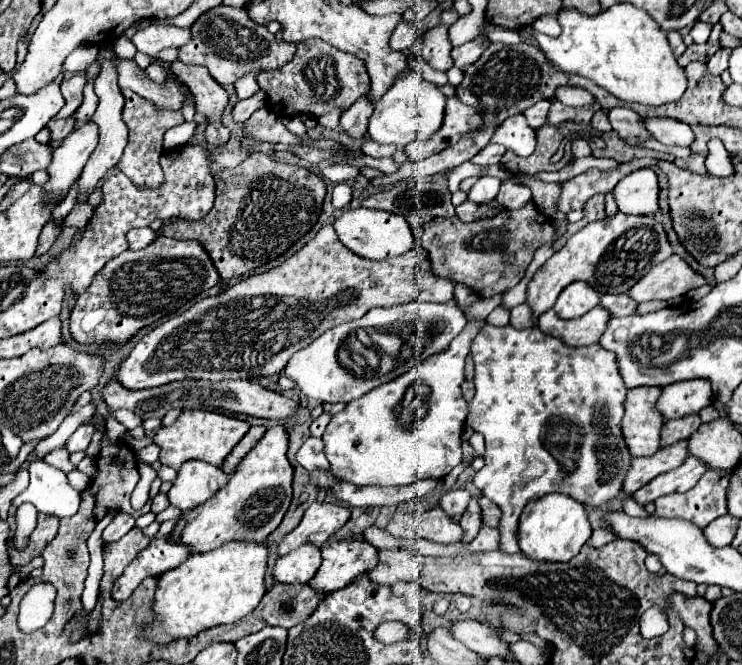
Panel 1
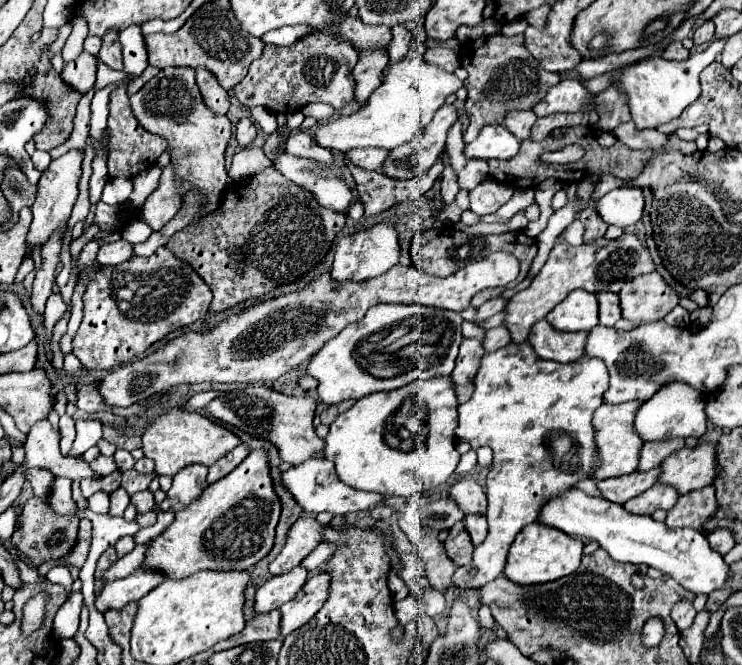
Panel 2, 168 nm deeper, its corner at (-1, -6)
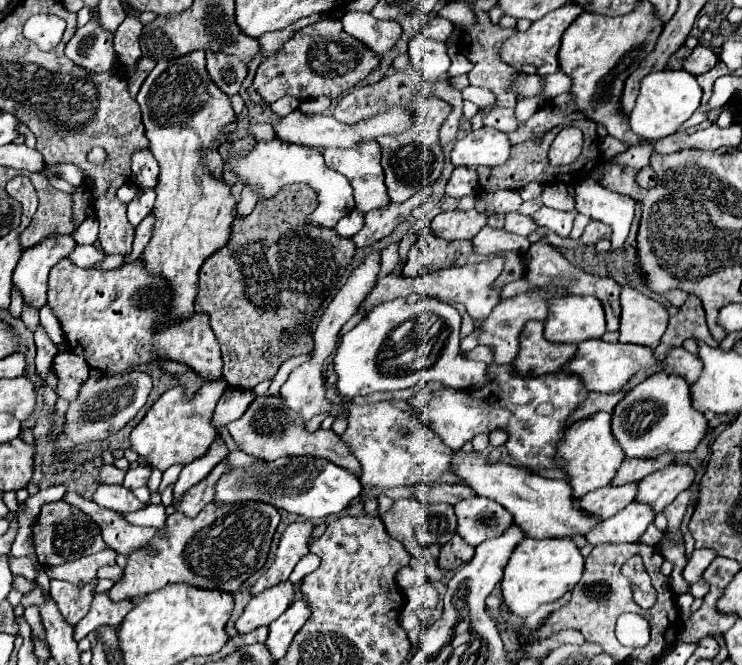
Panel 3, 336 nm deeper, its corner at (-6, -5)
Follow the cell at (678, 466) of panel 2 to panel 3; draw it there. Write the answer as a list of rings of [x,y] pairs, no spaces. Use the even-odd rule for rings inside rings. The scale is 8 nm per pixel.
[[[672,463],[640,481],[636,501],[650,503],[654,511],[664,511],[664,507],[694,483],[694,477],[696,471],[690,465]]]

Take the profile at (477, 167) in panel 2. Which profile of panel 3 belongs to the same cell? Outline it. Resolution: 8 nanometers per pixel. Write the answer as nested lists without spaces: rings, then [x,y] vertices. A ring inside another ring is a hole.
[[[456,167],[448,185],[446,185],[446,195],[460,199],[460,197],[466,197],[466,195],[476,195],[478,191],[480,191],[480,187],[478,187],[476,169]]]

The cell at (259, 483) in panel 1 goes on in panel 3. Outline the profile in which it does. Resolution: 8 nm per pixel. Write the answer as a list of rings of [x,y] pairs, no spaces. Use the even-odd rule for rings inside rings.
[[[210,501],[196,517],[180,511],[168,515],[162,531],[156,531],[148,549],[134,551],[128,557],[122,579],[108,591],[112,601],[148,595],[170,583],[190,583],[194,587],[238,591],[242,583],[264,567],[272,537],[280,523],[280,513],[264,501],[234,501],[218,505]]]

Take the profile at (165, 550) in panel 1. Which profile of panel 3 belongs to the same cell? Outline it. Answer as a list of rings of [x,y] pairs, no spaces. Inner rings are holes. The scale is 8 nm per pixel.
[[[96,593],[90,613],[74,629],[74,639],[76,641],[84,639],[90,631],[96,631],[96,627],[100,627],[100,625],[118,627],[132,607],[134,607],[134,603],[130,599],[112,601],[108,597],[108,593]]]

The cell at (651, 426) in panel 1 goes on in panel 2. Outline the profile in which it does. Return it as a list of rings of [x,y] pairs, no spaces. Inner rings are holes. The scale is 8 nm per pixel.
[[[625,402],[625,404],[603,404],[601,408],[597,408],[597,412],[593,414],[593,428],[597,430],[595,436],[595,444],[597,444],[597,454],[601,464],[595,468],[593,478],[595,480],[605,480],[605,478],[613,478],[613,476],[623,476],[629,472],[637,470],[637,462],[639,462],[639,450],[641,450],[641,438],[633,432],[633,416],[637,412],[641,402]]]

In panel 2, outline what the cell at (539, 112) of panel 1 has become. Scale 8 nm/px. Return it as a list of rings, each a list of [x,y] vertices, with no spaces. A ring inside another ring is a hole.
[[[521,110],[521,112],[509,112],[509,116],[505,116],[505,120],[501,122],[501,126],[509,128],[509,132],[513,132],[519,140],[529,138],[531,134],[531,126],[537,120],[537,116],[531,110]]]

